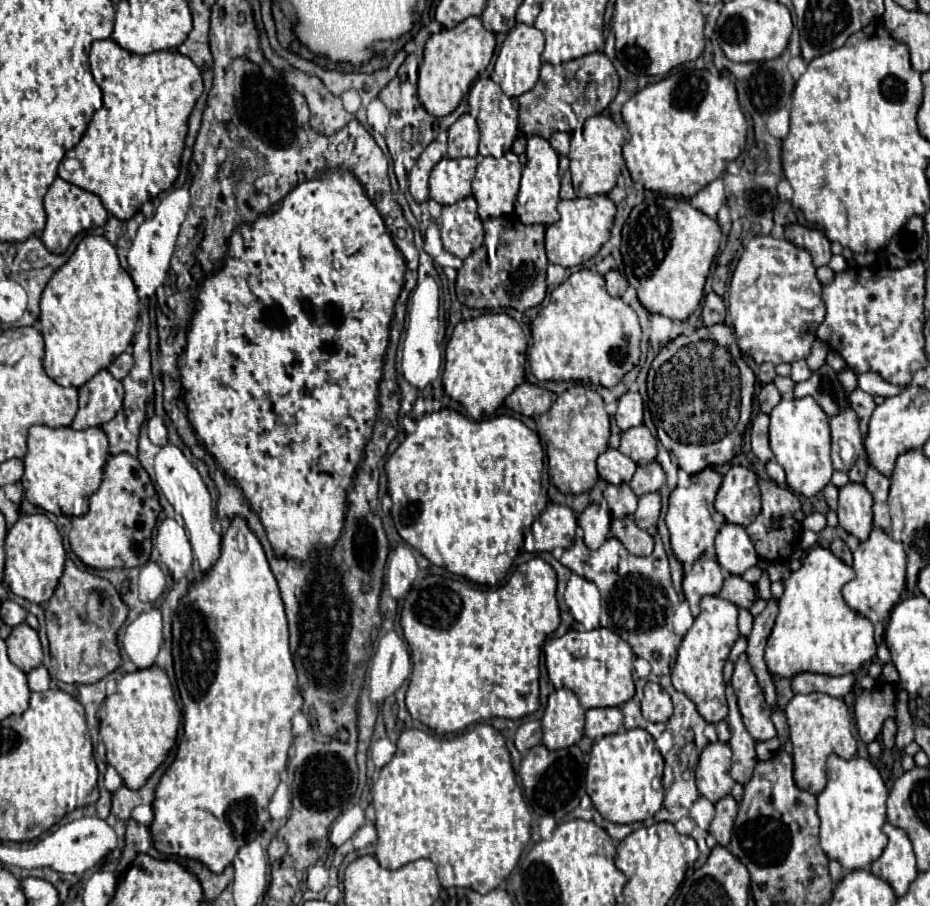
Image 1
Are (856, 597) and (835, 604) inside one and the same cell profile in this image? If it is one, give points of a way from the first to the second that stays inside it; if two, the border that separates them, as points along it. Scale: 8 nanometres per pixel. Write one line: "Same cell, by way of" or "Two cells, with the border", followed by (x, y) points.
Two cells, with the border (851, 564), (856, 575), (852, 581), (843, 585), (842, 594), (849, 607), (855, 609), (857, 613), (868, 617), (873, 622), (875, 626), (874, 633)

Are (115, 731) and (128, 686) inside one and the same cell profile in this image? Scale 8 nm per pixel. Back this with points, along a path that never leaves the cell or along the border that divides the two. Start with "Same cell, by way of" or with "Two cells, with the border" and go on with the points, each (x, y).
Same cell, by way of (122, 708)

